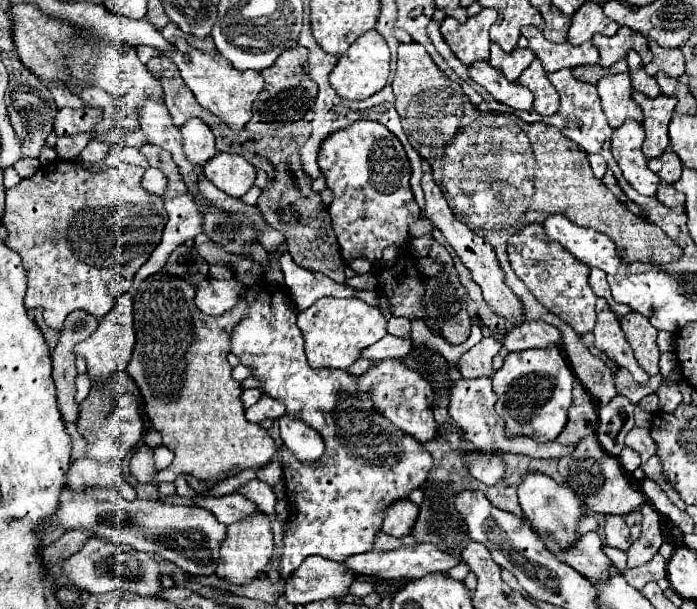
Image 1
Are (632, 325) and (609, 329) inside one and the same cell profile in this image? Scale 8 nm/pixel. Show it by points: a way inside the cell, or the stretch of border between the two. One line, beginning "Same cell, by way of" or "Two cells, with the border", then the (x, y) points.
Two cells, with the border (620, 318), (621, 329), (625, 333), (629, 345), (633, 348), (636, 360), (650, 376)

